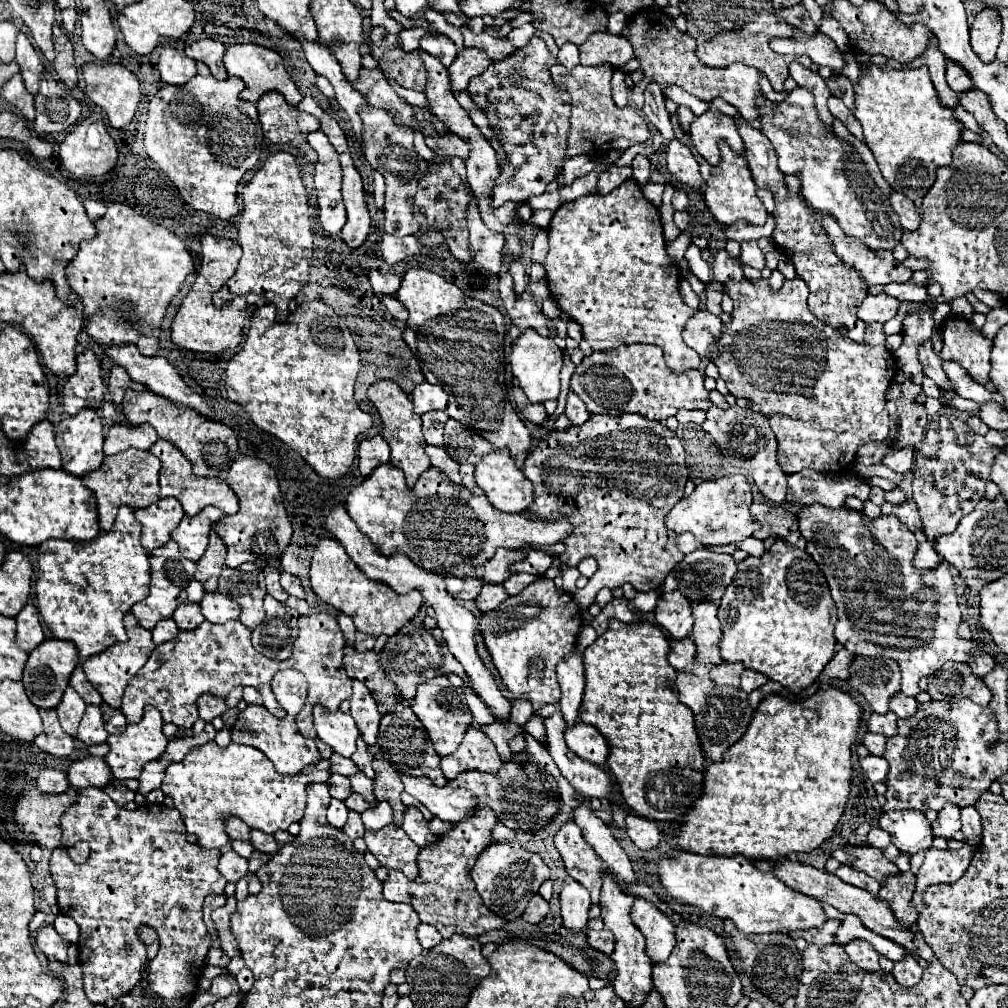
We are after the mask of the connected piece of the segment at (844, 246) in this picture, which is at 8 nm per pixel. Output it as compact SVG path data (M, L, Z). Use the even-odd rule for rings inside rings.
M817 212L823 218L823 228L827 230L829 238L833 240L835 254L849 266L861 272L863 280L873 286L873 284L891 284L891 282L907 282L913 272L903 266L903 262L895 260L891 250L881 250L875 252L861 244L857 238L849 238L839 224L829 216L827 212Z

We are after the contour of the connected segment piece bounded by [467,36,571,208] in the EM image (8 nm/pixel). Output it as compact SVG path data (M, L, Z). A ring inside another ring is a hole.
M533 36L531 42L525 48L519 48L517 54L499 64L491 64L481 76L469 83L467 92L477 106L485 108L487 104L495 104L503 134L503 140L499 142L509 158L509 164L501 168L501 174L493 186L493 208L509 200L521 204L529 196L539 196L545 192L547 184L557 178L559 164L567 148L571 108L569 94L561 92L549 76L551 64L557 64L555 56L549 54L541 38Z

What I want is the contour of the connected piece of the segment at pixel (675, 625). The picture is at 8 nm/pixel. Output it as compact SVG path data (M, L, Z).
M681 592L661 594L655 608L655 618L661 628L665 628L673 638L685 638L693 630L691 604Z

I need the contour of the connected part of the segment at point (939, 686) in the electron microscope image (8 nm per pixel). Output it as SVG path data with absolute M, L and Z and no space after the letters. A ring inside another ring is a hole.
M943 664L933 676L929 676L929 688L933 700L959 700L971 698L979 706L987 706L991 692L985 682L973 676L967 664Z

